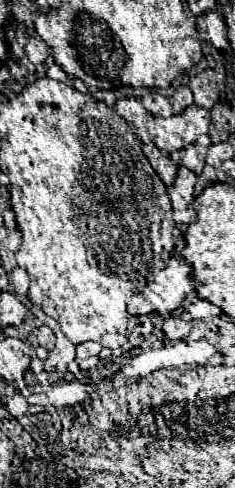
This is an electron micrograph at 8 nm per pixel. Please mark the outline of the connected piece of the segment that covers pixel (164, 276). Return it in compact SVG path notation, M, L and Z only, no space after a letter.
M175 258L159 270L159 274L145 286L143 294L153 310L175 310L191 290L191 268Z

